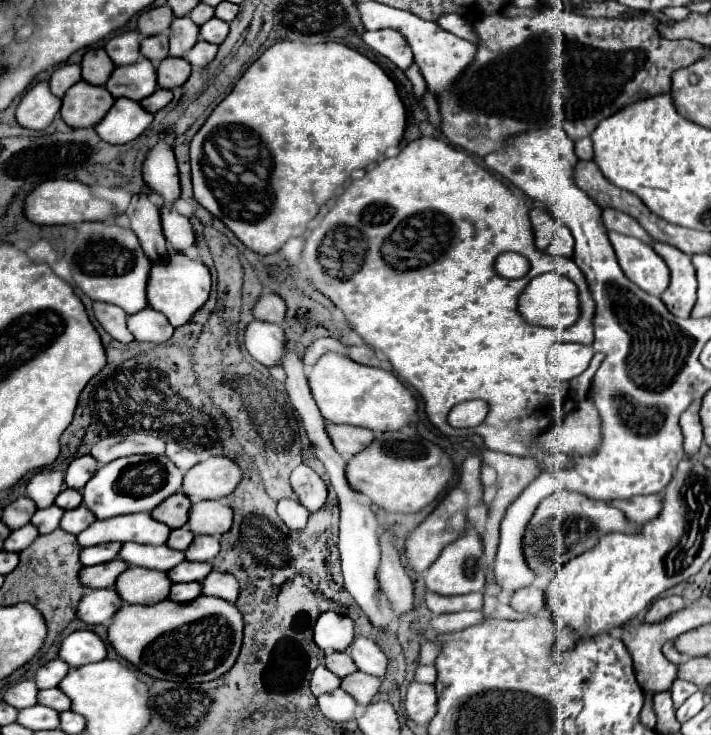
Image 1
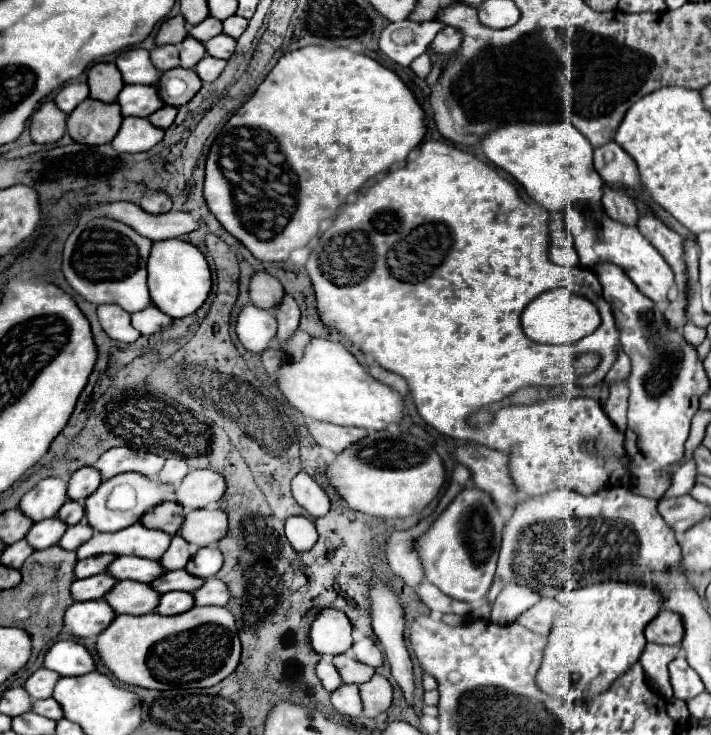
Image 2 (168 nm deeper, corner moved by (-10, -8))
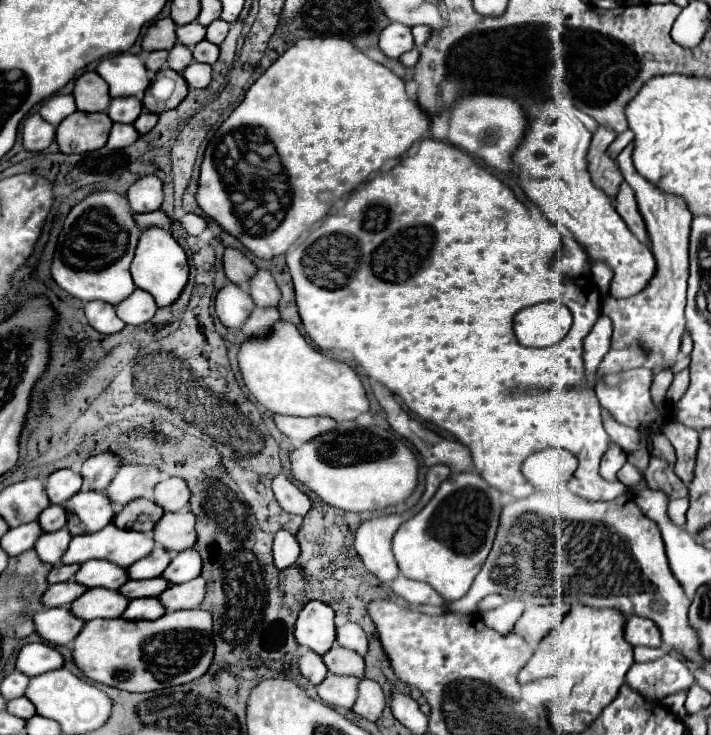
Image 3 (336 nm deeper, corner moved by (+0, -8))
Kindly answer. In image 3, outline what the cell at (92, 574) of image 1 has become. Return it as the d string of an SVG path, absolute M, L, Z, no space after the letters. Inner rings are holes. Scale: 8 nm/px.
M70 580L70 582L60 582L60 584L52 584L44 596L42 596L42 604L44 606L70 606L76 598L80 598L88 588Z

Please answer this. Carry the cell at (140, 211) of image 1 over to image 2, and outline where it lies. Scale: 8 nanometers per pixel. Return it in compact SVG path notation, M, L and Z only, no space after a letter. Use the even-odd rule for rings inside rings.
M154 192L152 196L144 196L140 200L140 206L150 214L164 214L164 212L170 212L172 200L168 198L166 192Z

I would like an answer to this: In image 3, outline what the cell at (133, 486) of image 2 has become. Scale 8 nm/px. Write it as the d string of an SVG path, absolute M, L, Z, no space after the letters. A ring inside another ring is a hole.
M82 490L66 502L68 530L72 534L90 534L106 528L114 520L112 500L94 490Z

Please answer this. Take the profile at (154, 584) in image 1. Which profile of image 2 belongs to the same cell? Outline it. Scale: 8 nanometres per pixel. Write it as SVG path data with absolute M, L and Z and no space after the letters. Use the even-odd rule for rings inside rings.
M122 580L116 582L110 592L106 592L106 602L116 614L132 614L142 616L154 612L160 602L160 594L150 588L150 584Z

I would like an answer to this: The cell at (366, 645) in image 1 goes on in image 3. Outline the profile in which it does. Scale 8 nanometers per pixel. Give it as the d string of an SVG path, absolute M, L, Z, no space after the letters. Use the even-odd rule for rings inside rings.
M348 622L342 628L338 628L336 630L336 640L338 640L340 646L344 646L348 650L354 650L360 656L364 656L368 652L368 638L366 638L364 630L354 622Z

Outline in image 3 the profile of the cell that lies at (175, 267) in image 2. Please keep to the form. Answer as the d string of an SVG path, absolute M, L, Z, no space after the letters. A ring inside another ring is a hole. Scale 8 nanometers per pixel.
M160 228L142 230L142 236L140 236L140 242L138 242L136 256L132 260L130 272L132 272L134 284L138 288L150 292L154 296L154 300L156 300L156 306L160 306L160 308L170 306L170 304L174 304L178 300L178 296L182 294L182 290L184 290L186 282L188 282L188 276L190 276L186 252L172 238L172 234L168 230L164 230L164 228L162 230Z

